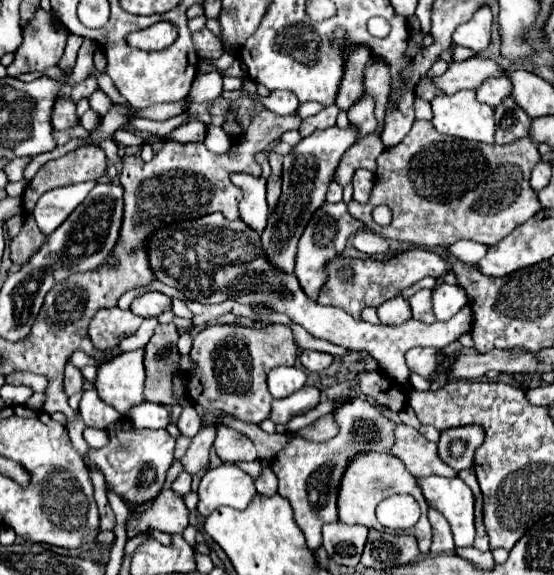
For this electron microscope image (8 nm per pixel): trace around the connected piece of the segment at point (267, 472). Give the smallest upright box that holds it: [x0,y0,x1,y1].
[255,462,277,496]

